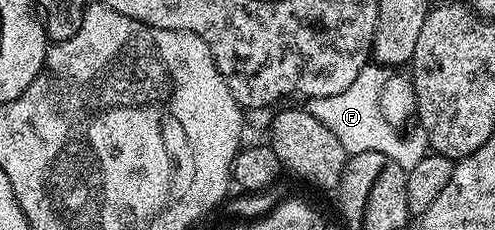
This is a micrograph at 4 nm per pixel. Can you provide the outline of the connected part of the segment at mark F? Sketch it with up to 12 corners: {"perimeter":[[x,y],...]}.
{"perimeter":[[369,63],[307,110],[350,156],[383,153],[407,172],[429,148],[381,115],[388,66]]}

